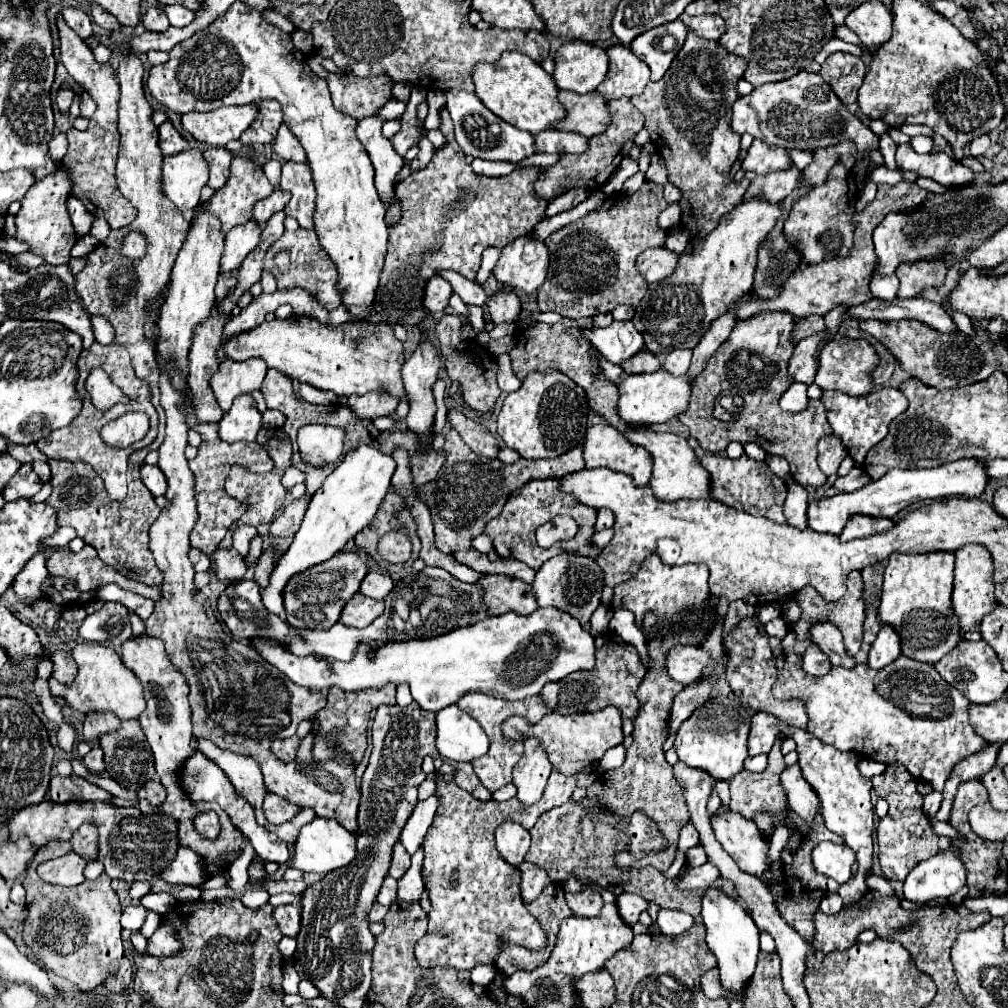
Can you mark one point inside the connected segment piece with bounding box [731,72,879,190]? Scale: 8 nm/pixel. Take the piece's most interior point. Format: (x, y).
(801, 113)

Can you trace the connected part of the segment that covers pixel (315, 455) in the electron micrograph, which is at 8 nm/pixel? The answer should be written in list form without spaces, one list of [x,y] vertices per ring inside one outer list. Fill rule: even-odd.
[[[303,426],[297,434],[297,444],[301,458],[315,466],[327,466],[339,460],[343,446],[343,428],[335,426]]]

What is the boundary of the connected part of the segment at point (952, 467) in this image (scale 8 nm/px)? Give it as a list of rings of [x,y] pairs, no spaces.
[[[961,460],[961,462],[947,462],[945,466],[935,466],[928,469],[891,469],[885,478],[871,482],[855,492],[841,492],[831,498],[811,500],[807,508],[807,526],[815,532],[829,532],[829,534],[841,534],[841,530],[847,524],[847,518],[853,514],[869,514],[869,516],[883,516],[883,518],[895,518],[897,512],[905,506],[911,506],[915,502],[927,500],[927,498],[943,498],[943,496],[967,496],[975,498],[979,496],[989,478],[985,474],[985,464],[977,460]]]

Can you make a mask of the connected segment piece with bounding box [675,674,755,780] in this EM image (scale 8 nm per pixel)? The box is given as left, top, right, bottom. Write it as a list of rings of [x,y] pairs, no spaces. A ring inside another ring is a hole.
[[[723,674],[711,694],[711,700],[705,706],[697,708],[693,716],[681,724],[675,740],[679,760],[685,762],[687,766],[709,772],[713,780],[729,780],[733,778],[733,774],[739,774],[743,770],[743,762],[749,756],[747,752],[749,718],[755,714],[733,692],[731,694],[723,692],[723,690],[729,690],[729,686],[721,682],[723,682]]]

